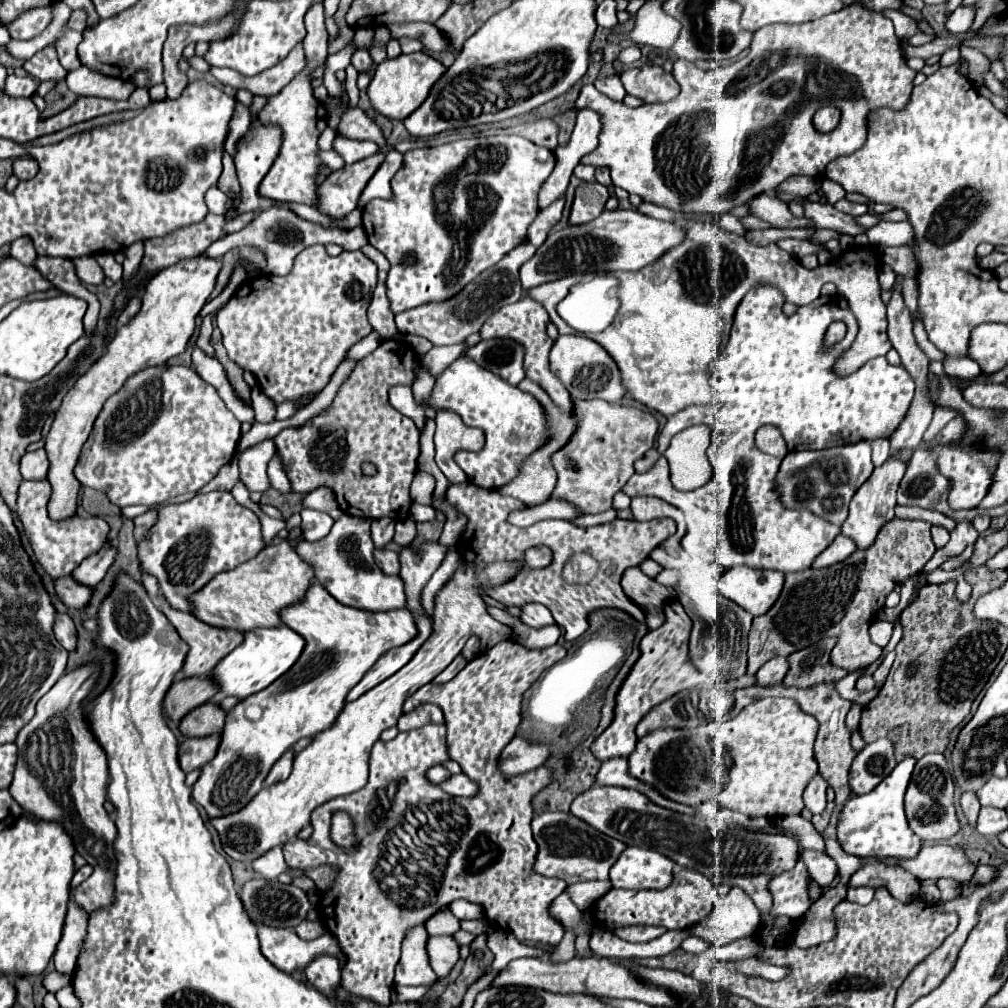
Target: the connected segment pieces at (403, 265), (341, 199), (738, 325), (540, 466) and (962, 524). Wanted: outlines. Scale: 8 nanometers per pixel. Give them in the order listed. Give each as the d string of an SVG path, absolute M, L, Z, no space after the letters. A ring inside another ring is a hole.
M502 134L502 136L488 136L488 138L456 140L456 142L434 146L434 148L420 148L420 150L414 150L414 152L406 152L402 168L392 178L392 190L396 194L396 200L372 200L364 208L364 230L368 234L368 240L390 262L390 272L388 272L388 280L386 280L386 294L390 298L392 312L400 314L404 310L410 310L410 308L416 308L416 306L422 306L422 304L428 304L428 302L442 302L442 300L448 300L450 296L456 296L480 272L498 264L512 248L526 242L526 230L538 214L538 188L552 174L552 170L554 170L554 154L550 150L542 148L542 146L536 146L534 142L530 142L522 136L504 136ZM412 252L416 252L416 256L414 256L414 262L408 264L406 260L412 256Z
M376 152L360 160L358 164L344 166L342 170L332 172L320 186L318 186L318 210L330 214L334 218L344 218L358 206L358 198L366 188L368 180L384 162L386 154Z
M758 286L750 290L744 298L742 304L736 310L734 316L734 326L730 332L726 347L710 364L708 364L708 386L712 386L712 402L710 406L689 406L668 418L664 430L658 436L658 452L660 458L658 462L644 474L634 474L628 484L624 484L622 492L628 494L630 498L636 496L654 496L660 498L676 508L680 508L686 516L686 522L690 526L698 528L698 520L712 520L718 522L718 532L716 532L716 542L720 538L720 548L706 548L710 558L724 566L750 566L750 568L768 568L768 570L780 570L780 572L800 572L812 566L814 558L824 552L840 532L838 526L822 520L820 516L814 516L808 510L794 512L786 508L780 502L778 490L776 490L776 472L780 468L780 458L768 456L760 452L754 444L754 434L760 426L764 424L776 424L780 428L782 436L788 444L788 450L824 450L824 448L834 448L846 442L856 442L864 438L874 438L882 436L886 432L892 432L898 424L900 418L906 414L912 392L914 392L914 380L904 368L888 364L886 358L874 358L866 362L858 372L838 378L832 372L834 360L852 346L856 334L858 334L858 322L852 316L852 310L848 302L840 296L820 296L808 306L802 306L796 314L786 316L782 312L784 306L784 296L772 286ZM832 322L844 322L846 324L846 336L834 344L832 348L824 346L824 334ZM802 402L810 402L802 410ZM692 424L706 424L712 430L712 442L708 446L708 460L714 468L712 480L704 486L700 486L694 492L678 492L672 482L670 482L670 470L668 470L668 460L664 458L666 446L664 442L670 442L676 432L692 426Z
M546 444L538 452L534 452L526 464L522 466L520 474L514 478L514 482L500 488L502 494L514 496L520 502L526 502L530 506L542 504L550 498L554 486L556 486L556 472L550 462L550 456L556 452L556 444Z
M960 520L960 522L956 522L954 530L950 532L950 542L948 542L942 550L936 550L936 554L932 556L932 560L926 564L924 572L932 572L932 570L936 570L944 560L962 554L964 548L970 546L970 544L974 544L976 540L978 540L978 530L972 526L970 520Z

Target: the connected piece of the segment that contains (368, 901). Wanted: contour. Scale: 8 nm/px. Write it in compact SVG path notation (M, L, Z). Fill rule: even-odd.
M502 640L486 654L480 654L478 658L468 662L468 666L454 680L442 686L430 682L416 690L416 694L412 694L404 702L404 712L410 712L420 704L432 702L444 712L446 726L430 724L418 730L400 732L390 742L378 740L370 752L368 784L354 794L334 798L318 806L314 814L311 814L312 836L308 840L292 840L290 844L282 846L284 860L292 868L312 868L318 864L336 864L340 868L340 882L336 882L334 888L330 888L326 894L322 894L320 910L324 914L320 916L320 920L324 922L328 932L338 938L340 948L348 958L342 970L342 988L346 988L348 992L362 998L370 998L382 1006L390 1004L394 966L400 960L402 936L408 928L424 924L434 912L454 900L468 900L480 904L490 924L512 930L522 942L557 946L562 940L565 928L552 917L549 907L554 898L564 892L566 884L564 880L547 878L534 872L534 854L538 852L538 844L534 842L530 828L530 820L534 816L532 800L542 788L552 784L552 768L540 766L524 774L506 776L498 768L498 758L506 744L514 738L522 722L524 692L538 680L544 670L548 670L564 656L566 650L560 644L540 650L526 650L514 640ZM448 754L462 766L462 772L480 786L478 796L456 798L436 786L418 786L430 784L426 778L426 770L444 764ZM336 810L344 810L354 818L358 846L340 848L330 840L330 818Z

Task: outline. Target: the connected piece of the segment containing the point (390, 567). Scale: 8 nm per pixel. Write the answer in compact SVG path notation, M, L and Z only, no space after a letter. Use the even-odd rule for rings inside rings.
M374 550L374 562L386 574L398 574L398 552L396 550Z

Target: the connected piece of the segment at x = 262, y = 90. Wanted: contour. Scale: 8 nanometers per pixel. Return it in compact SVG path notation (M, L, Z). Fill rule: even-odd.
M298 44L298 48L294 48L294 52L286 56L286 60L282 60L274 68L268 68L266 72L260 72L258 76L242 76L230 68L212 68L210 74L214 74L214 78L218 78L222 84L230 84L236 90L246 88L252 94L274 96L286 84L290 84L290 80L294 80L294 76L304 68L306 68L306 56L302 44Z

